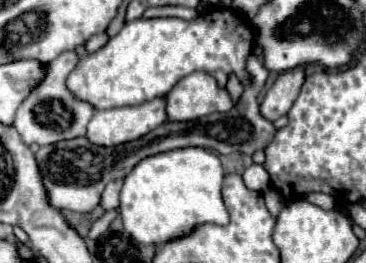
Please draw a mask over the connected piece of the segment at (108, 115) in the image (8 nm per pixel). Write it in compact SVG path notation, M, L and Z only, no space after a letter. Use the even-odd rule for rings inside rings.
M157 97L133 107L95 111L85 137L93 145L121 145L147 135L151 129L163 125L165 119L165 99Z

